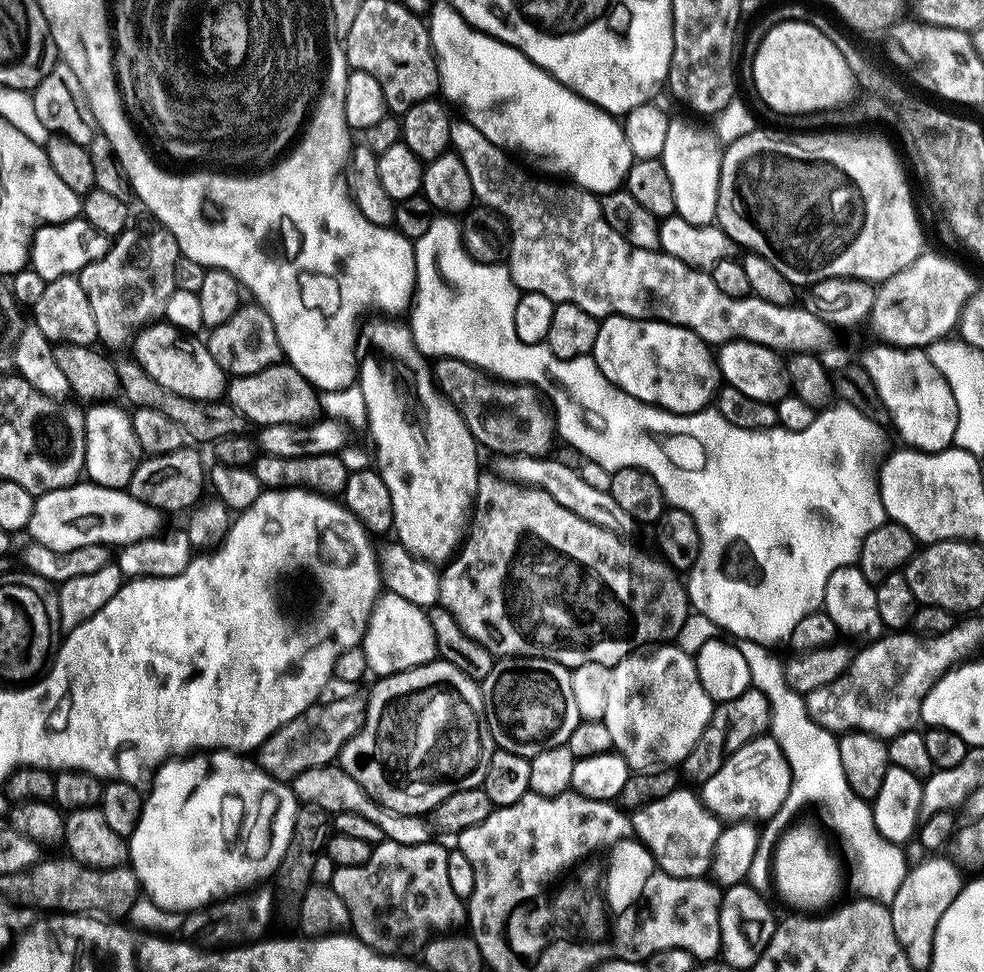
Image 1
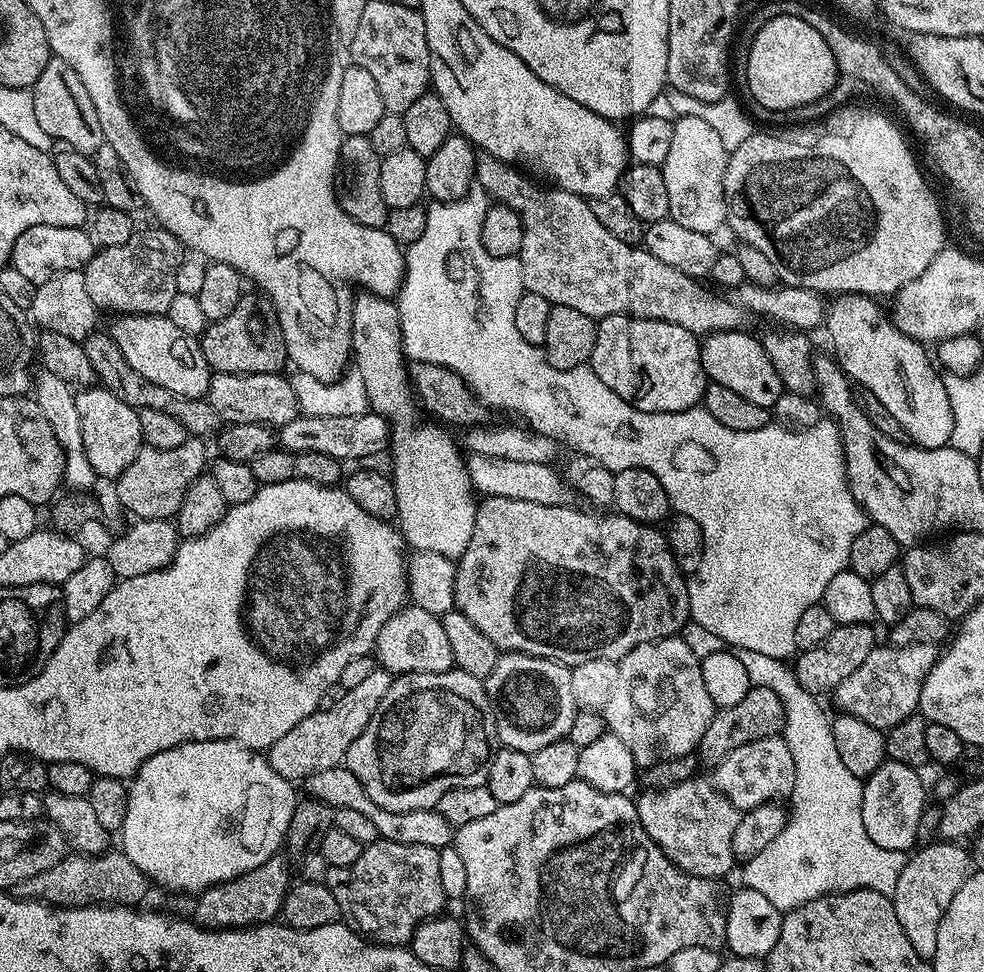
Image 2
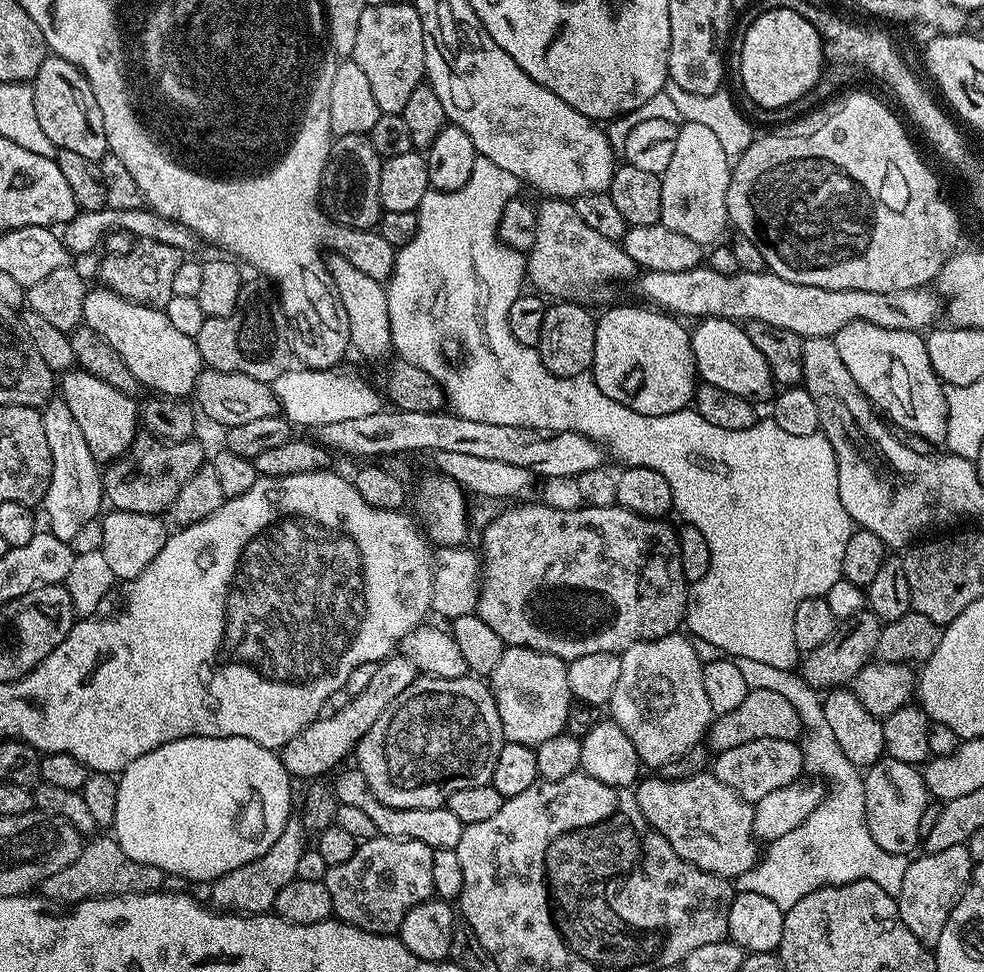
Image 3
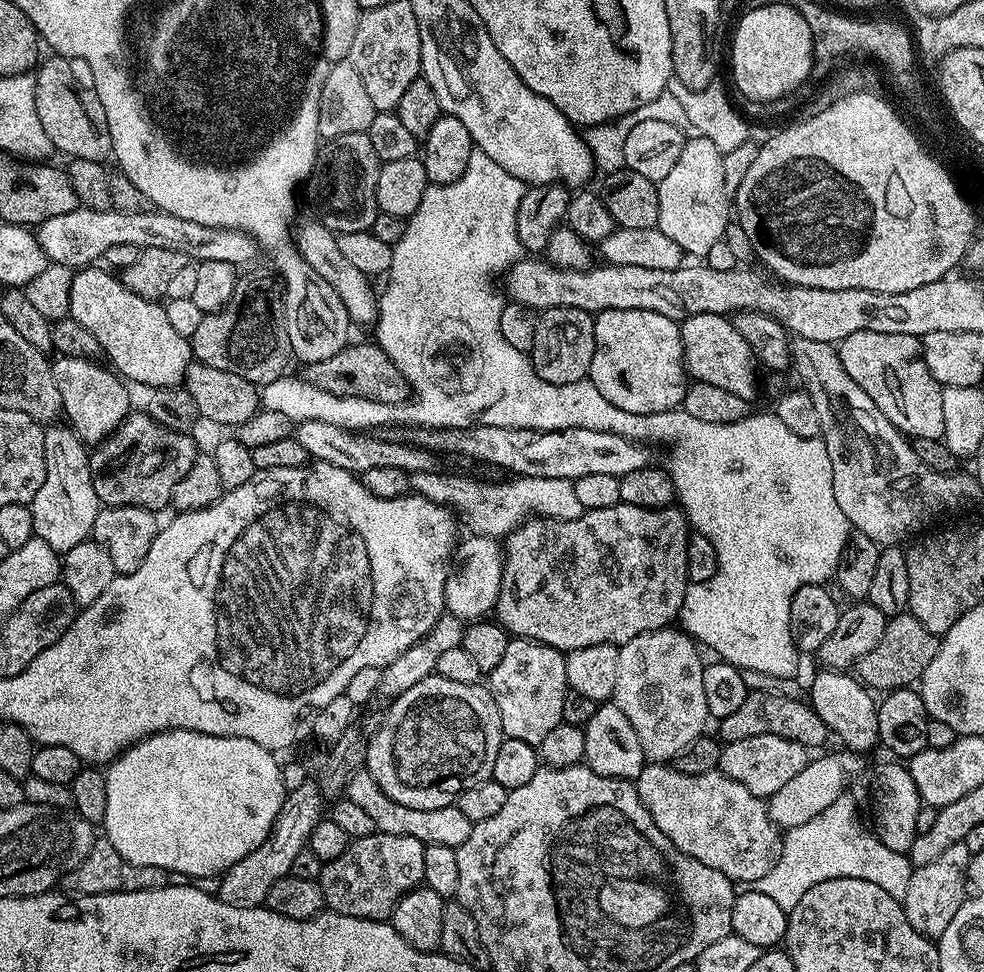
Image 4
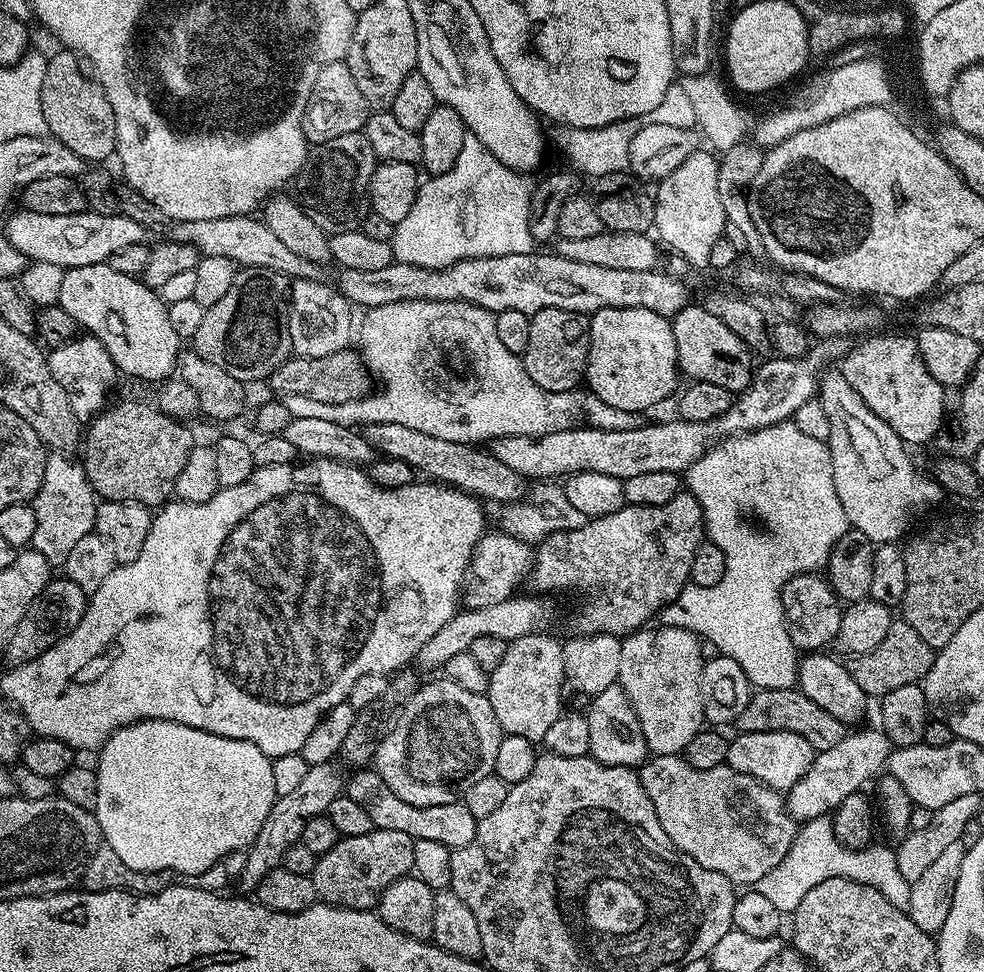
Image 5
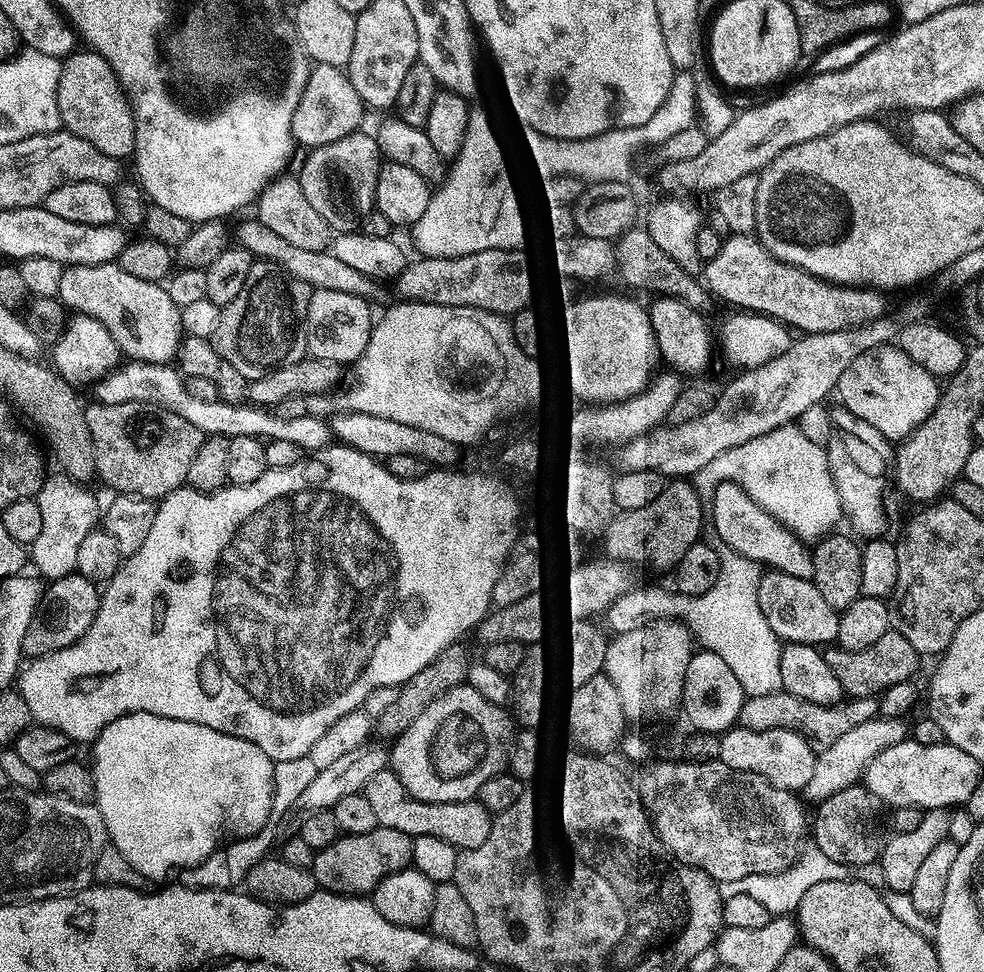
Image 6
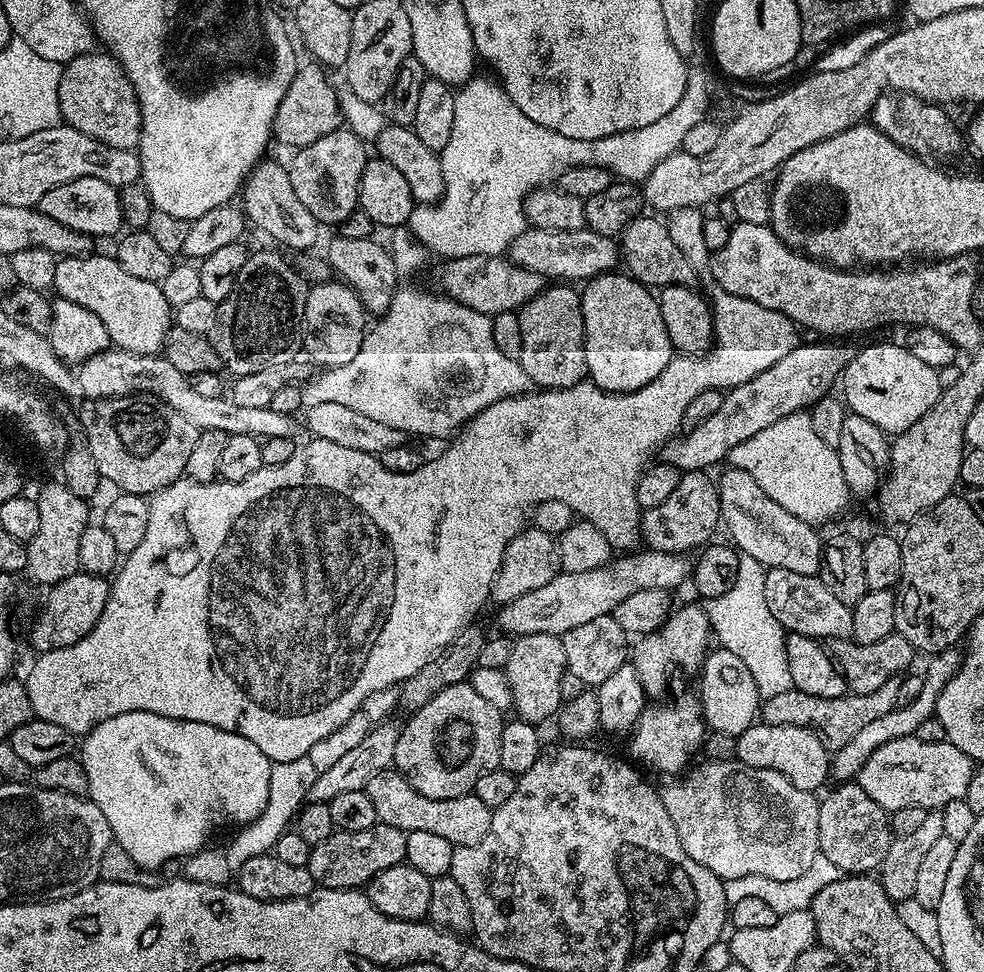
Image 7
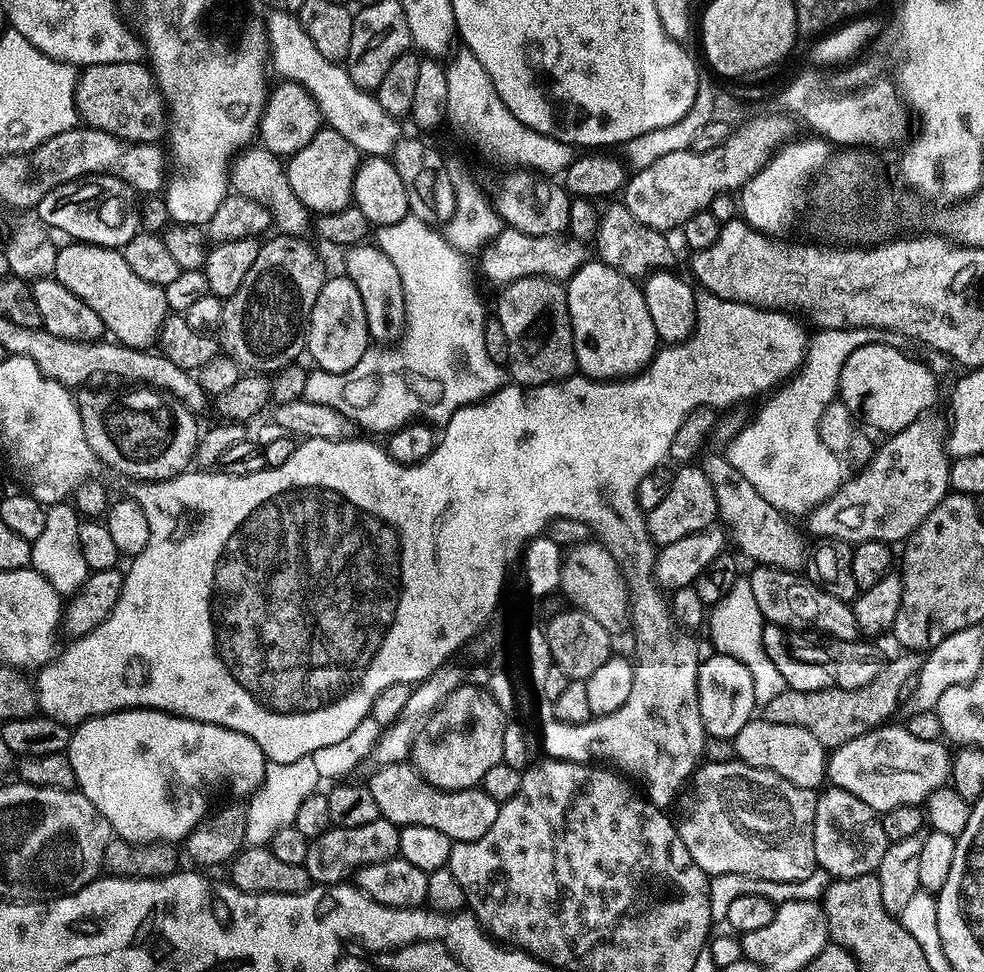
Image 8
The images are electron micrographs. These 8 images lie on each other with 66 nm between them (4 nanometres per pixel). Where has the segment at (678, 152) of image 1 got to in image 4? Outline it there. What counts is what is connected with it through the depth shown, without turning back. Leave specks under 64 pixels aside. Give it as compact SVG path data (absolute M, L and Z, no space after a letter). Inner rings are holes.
M699 134L689 137L670 173L657 183L657 227L691 257L707 257L710 247L723 239L730 221L732 210L725 186L723 160L724 154L711 140Z

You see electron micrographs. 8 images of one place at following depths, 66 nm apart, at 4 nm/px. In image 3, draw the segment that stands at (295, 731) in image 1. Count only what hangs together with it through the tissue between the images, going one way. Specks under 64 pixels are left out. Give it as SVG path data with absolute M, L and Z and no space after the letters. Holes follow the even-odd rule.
M393 654L378 663L377 673L370 684L361 693L353 695L348 700L349 704L342 705L333 716L324 714L313 720L279 749L279 758L289 777L301 776L304 782L327 777L327 772L331 773L338 766L335 764L340 763L347 752L349 755L353 751L354 745L364 737L366 730L378 722L382 710L386 710L386 706L390 706L390 702L394 702L394 698L398 698L398 694L402 694L402 690L406 690L406 686L410 686L417 675L416 663L403 654Z

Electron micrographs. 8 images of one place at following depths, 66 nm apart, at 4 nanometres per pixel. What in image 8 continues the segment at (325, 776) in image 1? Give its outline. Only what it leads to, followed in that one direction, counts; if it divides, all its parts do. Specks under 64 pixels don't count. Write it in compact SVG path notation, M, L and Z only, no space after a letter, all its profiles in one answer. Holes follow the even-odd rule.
M408 762L382 764L375 771L366 780L370 794L374 794L374 802L378 802L381 817L400 828L430 826L454 842L474 842L482 838L482 834L494 826L494 818L498 818L501 804L490 798L490 794L486 794L479 786L457 792L435 788L426 783Z

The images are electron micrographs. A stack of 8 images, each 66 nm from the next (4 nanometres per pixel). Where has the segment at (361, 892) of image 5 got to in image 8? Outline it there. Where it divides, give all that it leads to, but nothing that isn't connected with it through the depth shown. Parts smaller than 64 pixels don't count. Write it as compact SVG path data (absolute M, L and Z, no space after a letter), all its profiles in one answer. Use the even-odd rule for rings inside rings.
M383 818L366 826L329 828L326 834L314 838L306 850L304 869L310 874L313 885L343 884L351 881L361 868L393 859L400 850L400 828Z

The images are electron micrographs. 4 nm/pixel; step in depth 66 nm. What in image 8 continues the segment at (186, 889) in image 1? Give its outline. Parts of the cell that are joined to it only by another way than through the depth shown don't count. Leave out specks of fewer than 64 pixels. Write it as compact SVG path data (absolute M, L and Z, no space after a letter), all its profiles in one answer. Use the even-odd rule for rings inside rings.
M129 708L95 716L75 725L71 733L67 753L70 766L74 766L76 788L100 811L102 818L106 818L113 833L131 844L147 846L187 838L206 815L200 783L225 788L232 798L248 798L264 782L266 761L254 738L246 738L246 734L238 734L238 730L188 720L155 708Z

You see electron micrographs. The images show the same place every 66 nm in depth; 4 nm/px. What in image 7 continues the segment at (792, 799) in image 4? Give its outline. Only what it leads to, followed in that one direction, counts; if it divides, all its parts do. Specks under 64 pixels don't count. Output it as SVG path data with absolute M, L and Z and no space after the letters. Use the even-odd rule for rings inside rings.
M946 651L933 655L929 659L932 661L928 664L928 677L925 678L924 685L920 688L920 693L913 698L912 704L906 705L907 703L905 703L903 706L898 706L894 710L882 714L874 722L866 722L866 726L862 726L857 732L851 733L850 738L852 740L845 739L835 749L834 755L830 760L830 772L833 777L837 776L837 781L851 781L859 773L860 767L866 762L866 758L870 758L870 754L874 754L874 750L878 750L878 746L882 746L886 742L897 740L898 738L914 736L918 730L918 726L922 726L922 722L933 719L938 694L942 690L944 681L948 679L954 668L952 655L951 651Z

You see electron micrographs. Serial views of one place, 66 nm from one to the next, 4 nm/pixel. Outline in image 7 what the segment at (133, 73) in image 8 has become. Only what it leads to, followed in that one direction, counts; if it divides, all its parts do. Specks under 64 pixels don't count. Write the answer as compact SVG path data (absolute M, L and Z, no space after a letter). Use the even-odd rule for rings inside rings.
M87 52L84 56L76 56L63 65L58 86L60 114L63 123L68 127L114 150L133 150L140 143L140 103L123 68L111 55L101 52Z

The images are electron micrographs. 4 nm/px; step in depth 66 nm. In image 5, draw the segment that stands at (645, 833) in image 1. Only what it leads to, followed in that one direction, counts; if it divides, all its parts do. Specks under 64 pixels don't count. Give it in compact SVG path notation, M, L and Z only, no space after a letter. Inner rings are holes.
M683 755L652 756L638 769L640 781L658 814L662 830L672 845L684 852L694 862L722 874L736 886L755 886L758 878L766 878L790 850L796 837L797 821L788 813L785 797L777 789L768 788L762 782L734 770L726 762L710 770L698 770L690 766Z

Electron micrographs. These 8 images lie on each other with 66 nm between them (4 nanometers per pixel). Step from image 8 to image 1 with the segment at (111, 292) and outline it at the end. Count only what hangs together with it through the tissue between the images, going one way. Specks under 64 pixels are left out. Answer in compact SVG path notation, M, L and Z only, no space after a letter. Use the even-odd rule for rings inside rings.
M153 322L136 334L134 360L144 367L154 382L158 382L158 386L166 386L166 390L182 398L219 401L226 392L226 373L218 366L218 362L214 362L207 343L203 339L196 339L200 338L188 334L178 335L178 329L173 324Z

